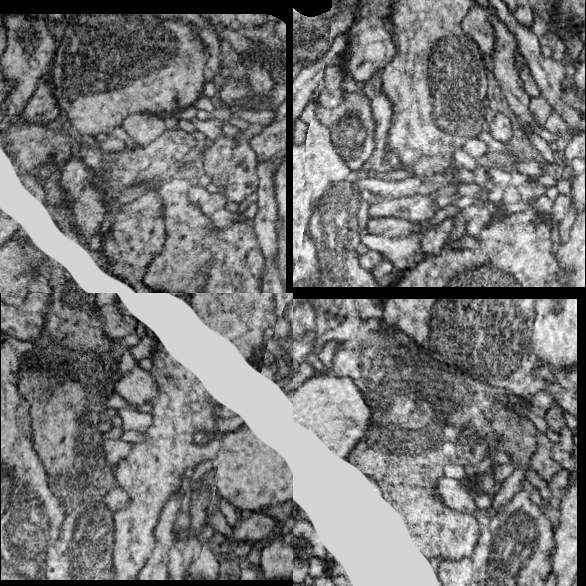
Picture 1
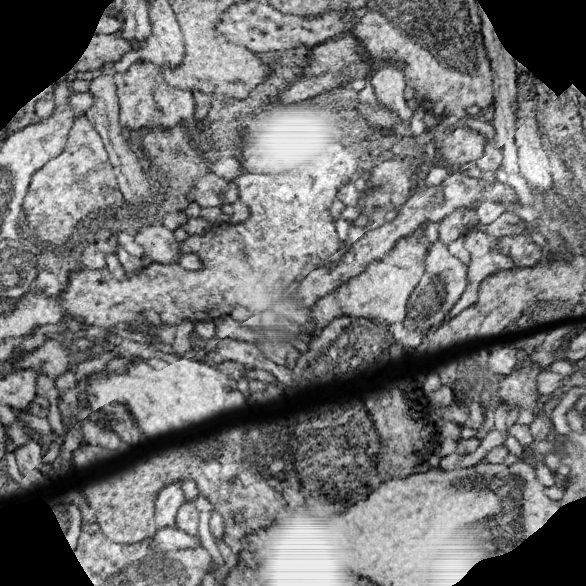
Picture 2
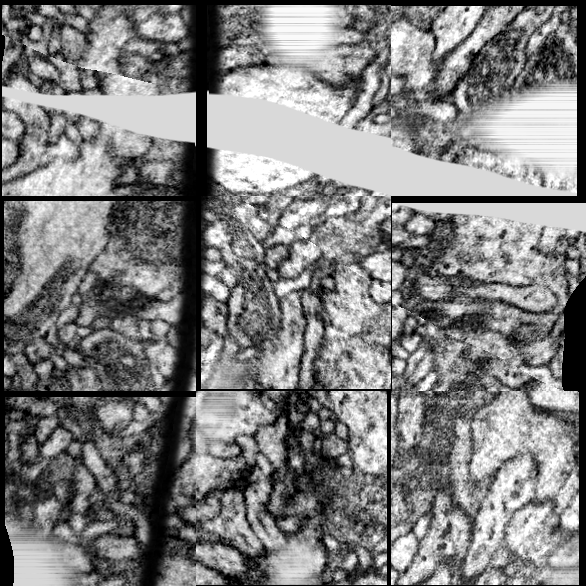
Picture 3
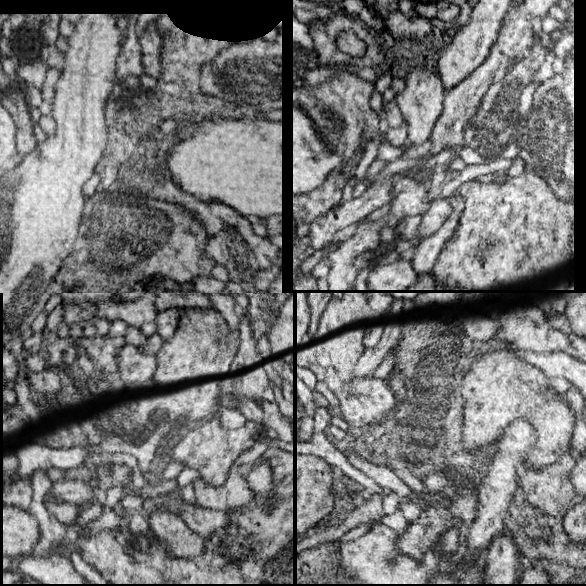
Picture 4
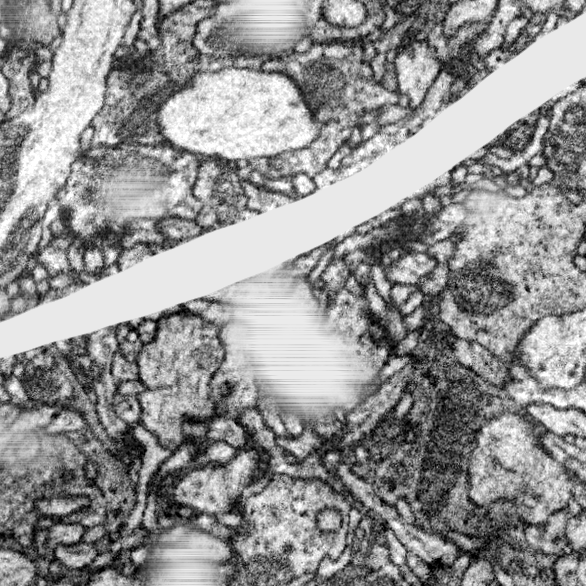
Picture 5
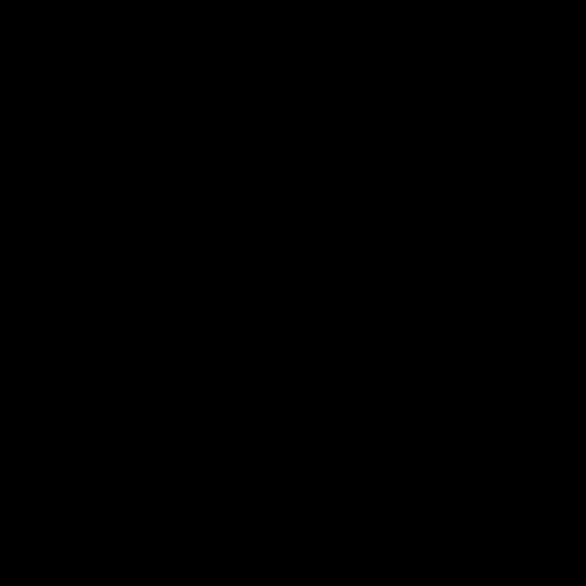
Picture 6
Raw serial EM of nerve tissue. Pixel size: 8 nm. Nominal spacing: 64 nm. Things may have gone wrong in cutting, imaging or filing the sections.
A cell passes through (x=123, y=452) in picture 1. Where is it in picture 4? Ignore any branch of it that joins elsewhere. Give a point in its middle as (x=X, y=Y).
(x=432, y=220)

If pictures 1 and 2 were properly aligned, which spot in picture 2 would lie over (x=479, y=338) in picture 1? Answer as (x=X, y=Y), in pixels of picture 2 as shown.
(x=329, y=444)

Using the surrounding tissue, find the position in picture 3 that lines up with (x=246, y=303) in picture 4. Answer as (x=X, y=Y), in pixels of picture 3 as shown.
(x=231, y=298)

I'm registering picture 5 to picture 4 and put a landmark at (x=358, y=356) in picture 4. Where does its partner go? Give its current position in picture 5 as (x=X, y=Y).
(x=385, y=377)

